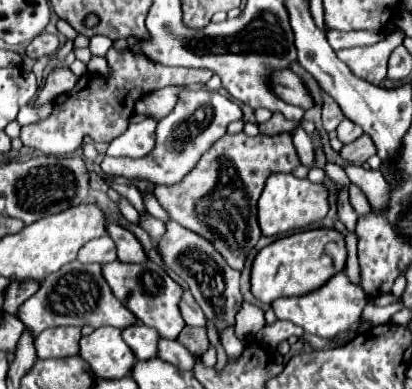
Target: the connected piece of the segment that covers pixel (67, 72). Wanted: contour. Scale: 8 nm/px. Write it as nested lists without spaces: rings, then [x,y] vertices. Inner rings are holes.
[[[53,69],[41,89],[41,93],[35,99],[35,105],[43,105],[53,101],[55,97],[63,95],[65,91],[71,91],[75,87],[77,77],[71,73],[71,69]]]

